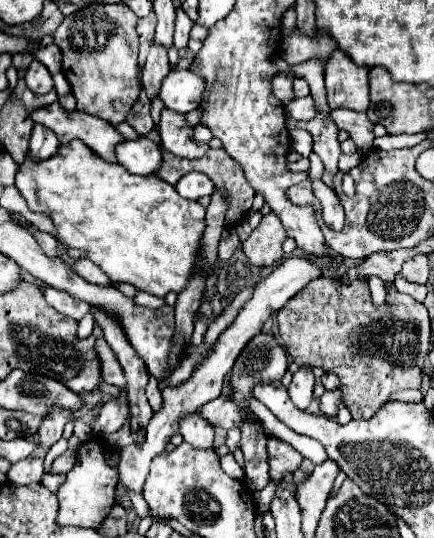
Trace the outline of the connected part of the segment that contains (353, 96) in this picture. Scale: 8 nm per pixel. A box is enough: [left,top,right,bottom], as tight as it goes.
[325,48,369,112]

